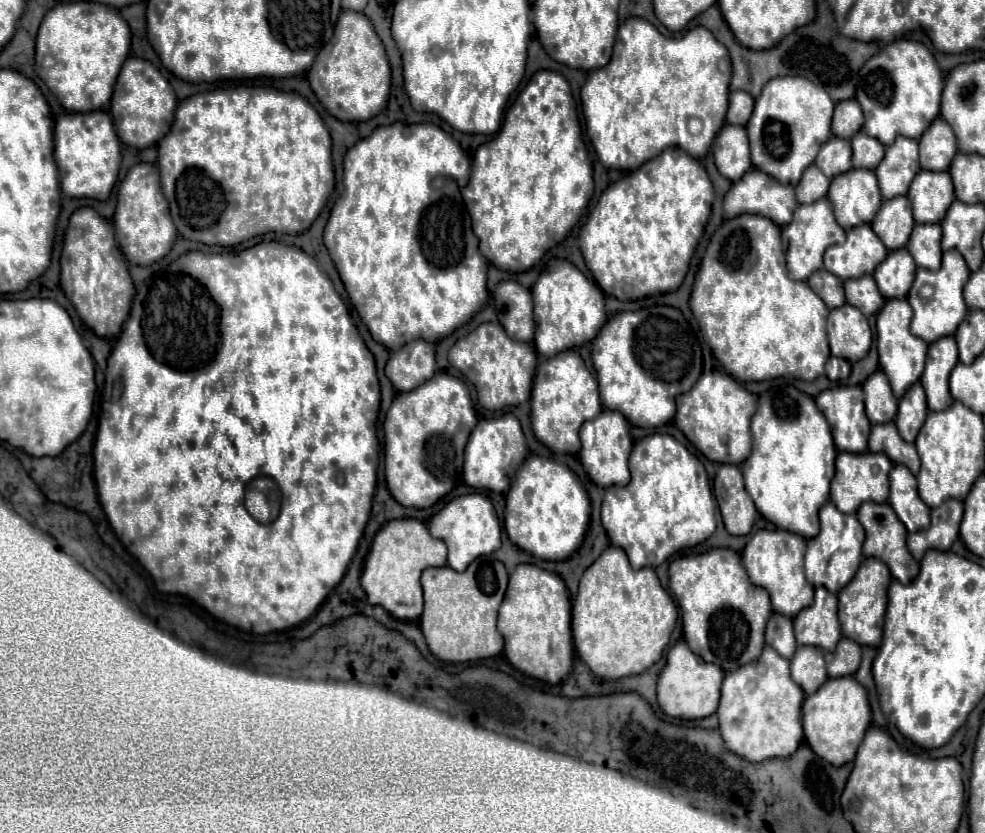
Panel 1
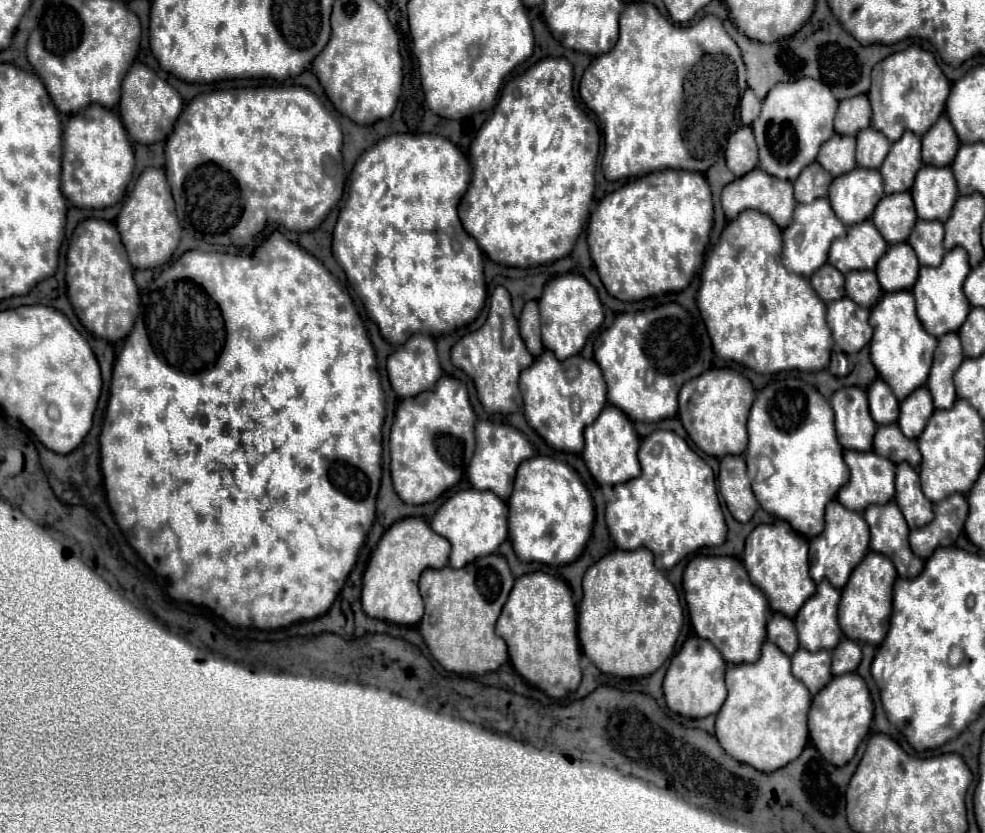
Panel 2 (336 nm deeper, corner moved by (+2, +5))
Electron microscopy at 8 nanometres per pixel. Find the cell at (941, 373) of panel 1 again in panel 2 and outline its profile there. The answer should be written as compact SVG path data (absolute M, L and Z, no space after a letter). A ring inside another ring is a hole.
M946 333L938 339L938 349L934 353L934 365L932 365L932 371L930 371L930 377L928 377L928 389L934 397L934 407L936 409L950 409L956 401L956 391L954 391L954 383L952 383L952 377L956 373L956 369L960 367L964 359L964 353L962 353L962 343L958 341L958 333Z

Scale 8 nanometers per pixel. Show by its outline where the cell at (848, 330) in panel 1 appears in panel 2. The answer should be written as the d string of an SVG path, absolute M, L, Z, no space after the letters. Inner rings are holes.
M850 297L832 301L828 305L828 325L836 349L854 355L864 345L868 345L872 337L872 327L868 319L870 319L870 311L850 301Z

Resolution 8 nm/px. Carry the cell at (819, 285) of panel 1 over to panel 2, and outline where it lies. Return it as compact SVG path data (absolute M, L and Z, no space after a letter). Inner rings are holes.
M830 263L822 265L810 277L810 283L824 303L830 303L830 301L844 297L844 275L838 273L838 269L834 269Z

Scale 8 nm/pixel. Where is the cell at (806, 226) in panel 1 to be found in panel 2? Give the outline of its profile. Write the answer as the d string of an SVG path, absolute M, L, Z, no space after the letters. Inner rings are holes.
M820 197L812 203L798 205L794 209L794 223L790 227L786 227L782 231L782 235L784 235L782 263L792 273L810 277L816 269L820 269L826 263L832 241L846 237L846 225L842 225L842 221L838 221L838 217L834 217L834 211L830 209L830 201L826 201L826 197Z

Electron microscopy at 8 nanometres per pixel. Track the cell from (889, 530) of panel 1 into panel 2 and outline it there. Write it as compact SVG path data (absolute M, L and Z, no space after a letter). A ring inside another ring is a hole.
M894 501L886 505L870 505L864 511L870 527L870 549L892 559L900 578L914 578L923 568L924 561L911 550L908 536L910 529Z

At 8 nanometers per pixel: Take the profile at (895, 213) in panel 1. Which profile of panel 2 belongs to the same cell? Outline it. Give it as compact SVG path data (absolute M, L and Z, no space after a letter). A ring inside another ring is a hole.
M894 193L882 197L878 209L874 209L872 223L892 243L904 243L916 223L916 209L910 193Z

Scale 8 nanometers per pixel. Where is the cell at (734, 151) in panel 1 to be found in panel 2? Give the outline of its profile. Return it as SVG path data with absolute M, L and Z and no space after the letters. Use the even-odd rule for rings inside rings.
M748 125L740 127L738 133L732 133L726 145L726 165L736 175L742 177L758 165L758 147Z

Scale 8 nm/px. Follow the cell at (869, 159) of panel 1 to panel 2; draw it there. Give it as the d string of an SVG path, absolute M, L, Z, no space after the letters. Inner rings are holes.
M872 127L862 129L862 133L858 133L856 139L858 139L858 145L856 145L858 167L878 169L890 151L890 141Z

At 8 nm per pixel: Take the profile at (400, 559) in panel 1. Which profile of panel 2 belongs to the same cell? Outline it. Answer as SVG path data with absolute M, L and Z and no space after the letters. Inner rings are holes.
M406 517L396 521L374 549L362 585L362 607L370 617L396 623L416 625L422 619L424 603L418 593L418 579L424 569L442 569L448 565L450 543L434 533L420 517Z

